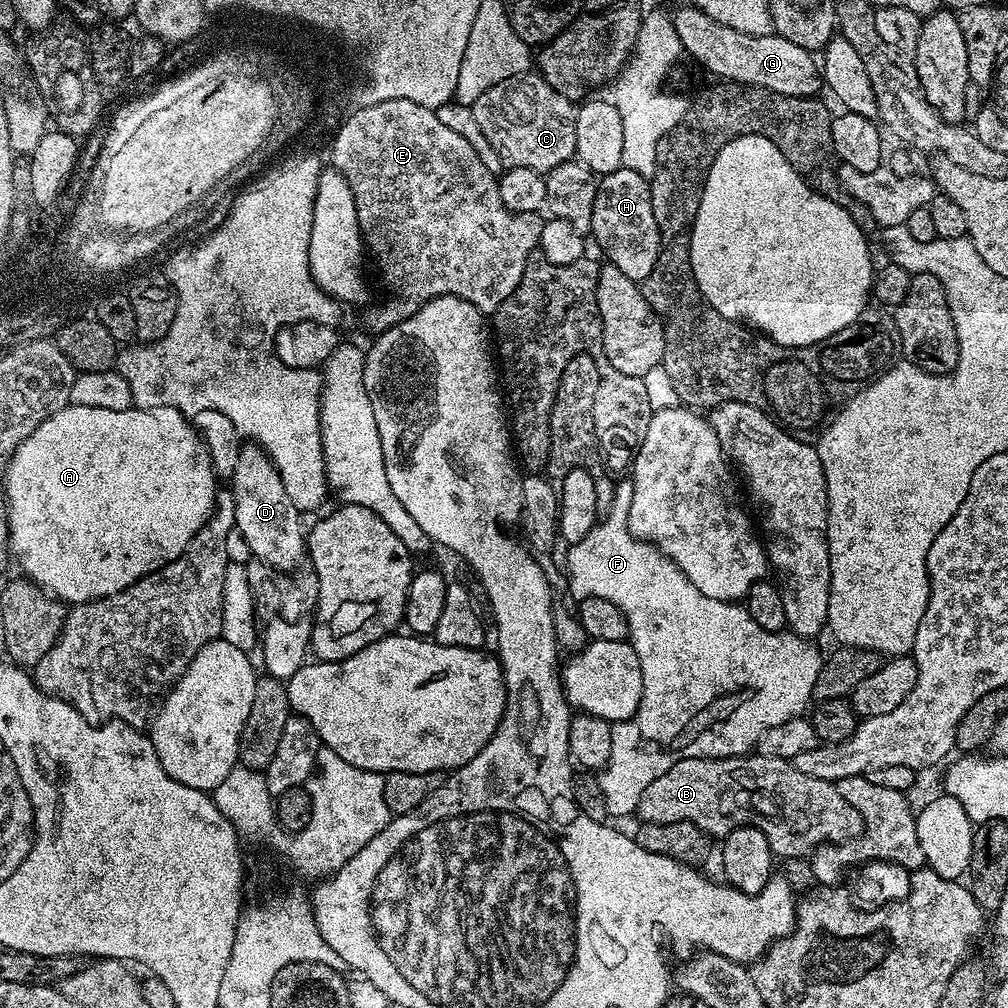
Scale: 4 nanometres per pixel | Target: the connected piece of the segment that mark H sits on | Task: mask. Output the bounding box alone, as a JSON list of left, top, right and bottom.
[590,167,660,283]

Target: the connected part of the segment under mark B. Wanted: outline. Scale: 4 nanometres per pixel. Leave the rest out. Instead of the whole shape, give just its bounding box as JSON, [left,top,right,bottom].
[635,754,864,857]

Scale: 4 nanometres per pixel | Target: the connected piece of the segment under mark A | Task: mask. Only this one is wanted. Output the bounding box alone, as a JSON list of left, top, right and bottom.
[4,403,218,606]

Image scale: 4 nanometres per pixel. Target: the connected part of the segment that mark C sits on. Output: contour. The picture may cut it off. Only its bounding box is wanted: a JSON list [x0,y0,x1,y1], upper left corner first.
[470,70,577,174]

